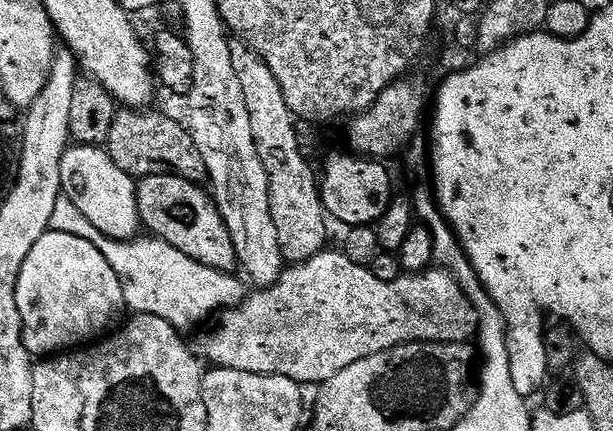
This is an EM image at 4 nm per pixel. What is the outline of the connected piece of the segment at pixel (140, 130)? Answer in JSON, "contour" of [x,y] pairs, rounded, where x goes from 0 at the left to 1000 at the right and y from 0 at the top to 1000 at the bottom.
{"contour":[[[196,255],[179,292],[173,348],[192,385],[219,413],[237,408],[295,408],[305,418],[333,422],[339,418],[339,397],[316,339],[316,320],[299,285],[281,269],[266,269],[250,255]]]}

